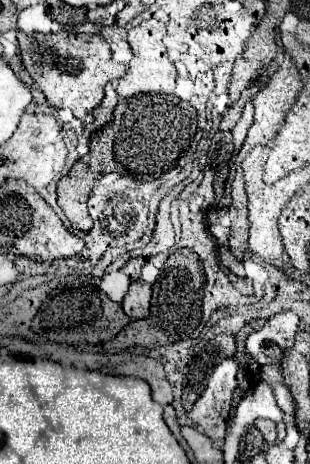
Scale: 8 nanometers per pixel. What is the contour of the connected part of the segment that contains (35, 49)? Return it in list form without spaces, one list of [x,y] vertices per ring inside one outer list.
[[[18,30],[18,44],[20,44],[20,60],[26,72],[30,74],[36,88],[46,96],[46,100],[56,108],[68,108],[78,120],[84,124],[92,122],[92,110],[104,98],[104,86],[110,80],[118,80],[124,76],[126,66],[118,64],[110,56],[110,46],[98,34],[72,34],[72,32],[58,32],[58,34],[26,34]]]

